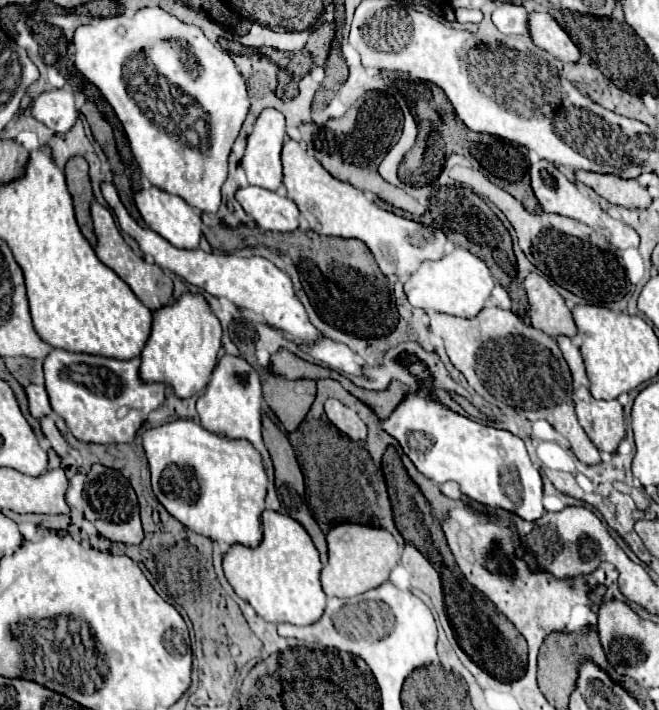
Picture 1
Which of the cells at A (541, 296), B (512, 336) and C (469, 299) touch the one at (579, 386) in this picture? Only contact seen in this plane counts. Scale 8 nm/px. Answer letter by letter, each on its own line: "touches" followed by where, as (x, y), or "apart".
A: touches (566, 336)
B: touches (572, 397)
C: apart

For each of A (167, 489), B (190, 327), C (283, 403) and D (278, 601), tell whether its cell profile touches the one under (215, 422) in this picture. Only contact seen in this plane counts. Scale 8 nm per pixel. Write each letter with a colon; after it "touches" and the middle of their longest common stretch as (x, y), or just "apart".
A: touches (254, 448)
B: touches (210, 375)
C: touches (261, 387)
D: touches (273, 509)

